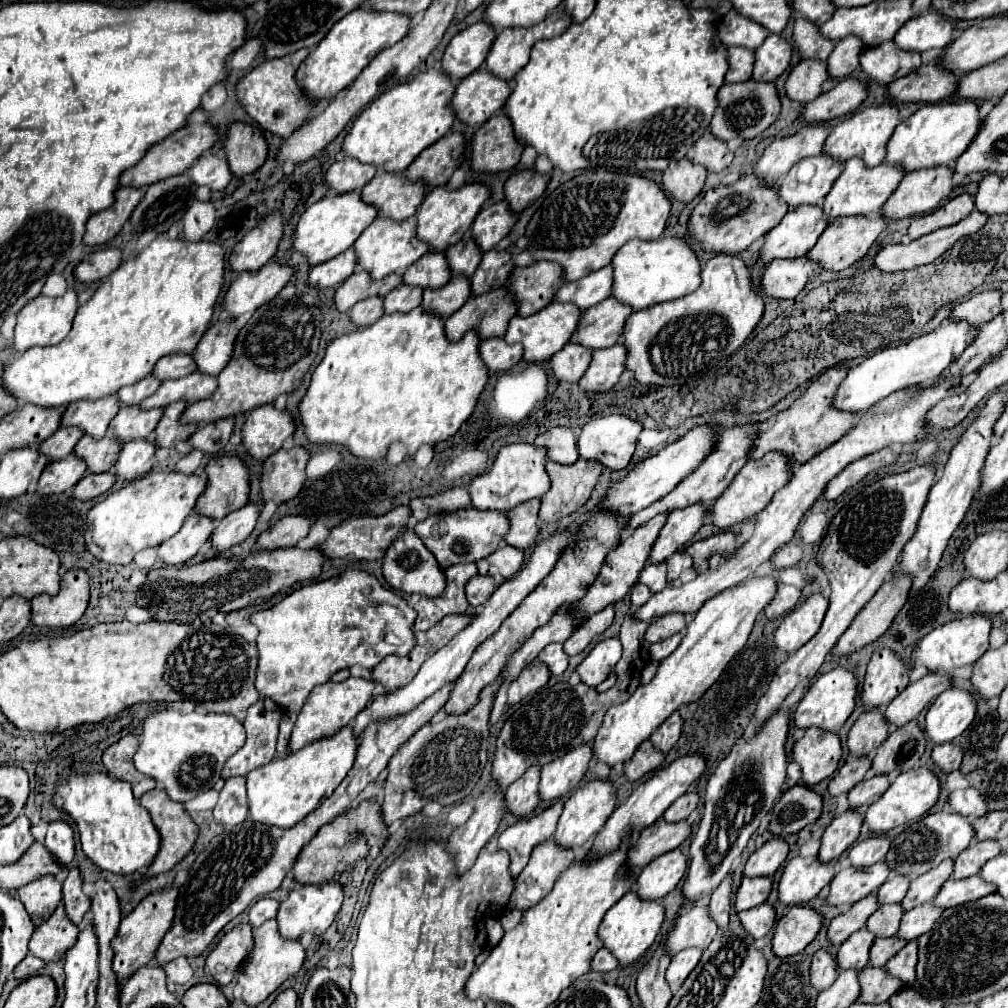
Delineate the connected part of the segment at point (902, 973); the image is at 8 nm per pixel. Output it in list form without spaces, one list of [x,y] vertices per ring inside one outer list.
[[[910,940],[890,962],[886,962],[886,968],[892,976],[898,976],[904,984],[914,984],[916,962],[918,962],[918,940]]]

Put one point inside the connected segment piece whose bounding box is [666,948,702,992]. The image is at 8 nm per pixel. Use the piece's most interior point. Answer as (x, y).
(684, 962)

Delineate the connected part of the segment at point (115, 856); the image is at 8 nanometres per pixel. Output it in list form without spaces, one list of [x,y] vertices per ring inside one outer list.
[[[72,774],[54,786],[52,804],[74,818],[84,854],[98,866],[114,874],[132,874],[150,866],[160,848],[160,834],[148,812],[132,796],[128,782],[108,774]]]

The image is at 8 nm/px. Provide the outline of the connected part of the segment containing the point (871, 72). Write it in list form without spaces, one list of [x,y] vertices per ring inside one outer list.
[[[892,40],[866,48],[860,56],[860,68],[874,80],[890,84],[922,64],[920,52],[902,50]]]

